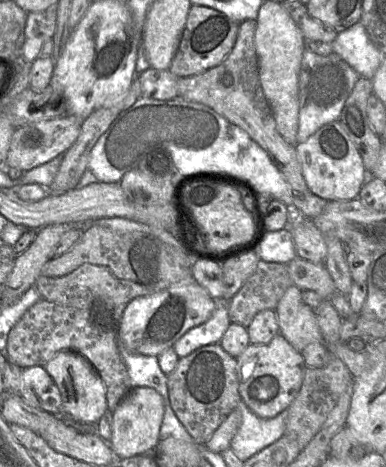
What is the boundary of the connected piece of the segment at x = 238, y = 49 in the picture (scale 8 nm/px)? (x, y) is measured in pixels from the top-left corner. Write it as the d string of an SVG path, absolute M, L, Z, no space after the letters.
M248 19L240 23L236 43L229 55L219 65L200 74L179 78L178 97L211 107L242 128L270 155L292 189L296 192L306 192L308 187L302 174L296 146L285 141L279 133L260 83L255 46L256 28L257 19Z

